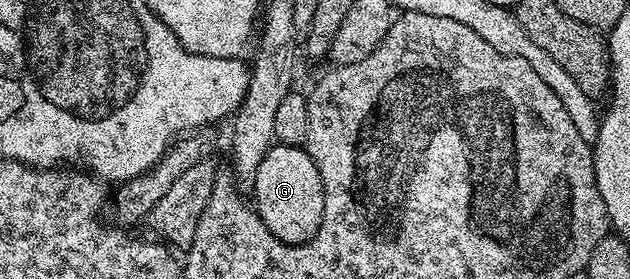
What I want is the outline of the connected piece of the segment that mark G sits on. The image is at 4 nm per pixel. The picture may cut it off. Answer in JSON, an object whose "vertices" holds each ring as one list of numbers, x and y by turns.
{"vertices":[[275,143,274,147,268,150,268,154,264,154,264,162,260,162,260,170,256,170,256,182,252,189,252,204,256,209,257,219,264,222,264,226,268,226,268,230,272,230,272,234,276,234,276,238,280,238,280,242,285,244,303,244,312,239,318,232,318,227,322,225,322,215,324,214,324,190,322,189,322,173,319,165,316,163,315,157,311,155,305,147,296,144,279,144]]}

